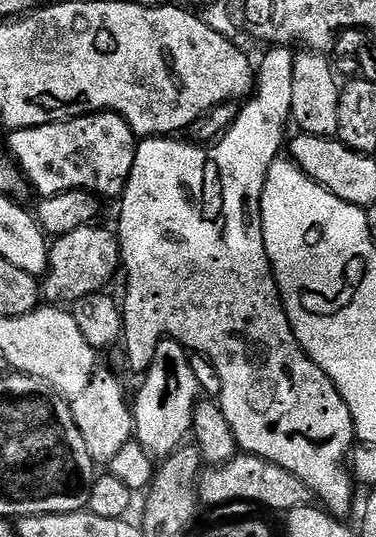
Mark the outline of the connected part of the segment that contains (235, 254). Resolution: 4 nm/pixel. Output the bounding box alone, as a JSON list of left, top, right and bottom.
[115,47,355,519]

